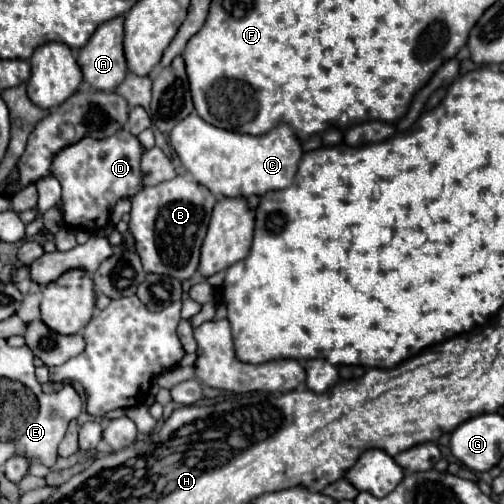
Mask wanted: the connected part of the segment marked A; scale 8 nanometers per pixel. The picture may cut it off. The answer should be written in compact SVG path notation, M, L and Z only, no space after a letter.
M123 16L103 22L89 42L77 52L83 80L97 90L117 88L125 74L127 62L123 54Z

